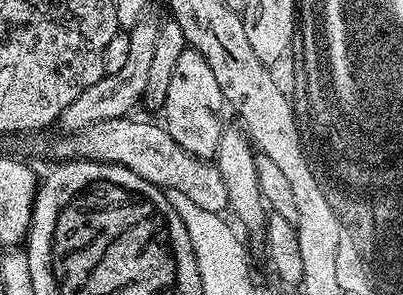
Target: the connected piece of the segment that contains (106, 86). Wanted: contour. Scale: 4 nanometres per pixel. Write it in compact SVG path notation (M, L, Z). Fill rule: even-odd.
M140 19L129 31L129 56L125 67L121 67L121 71L104 73L100 81L89 87L89 91L81 91L81 95L77 95L77 99L73 99L69 107L65 107L65 111L59 116L58 124L64 125L68 134L76 134L80 130L89 128L91 124L101 123L102 120L121 119L134 114L134 109L141 105L159 29L156 22L147 20Z

